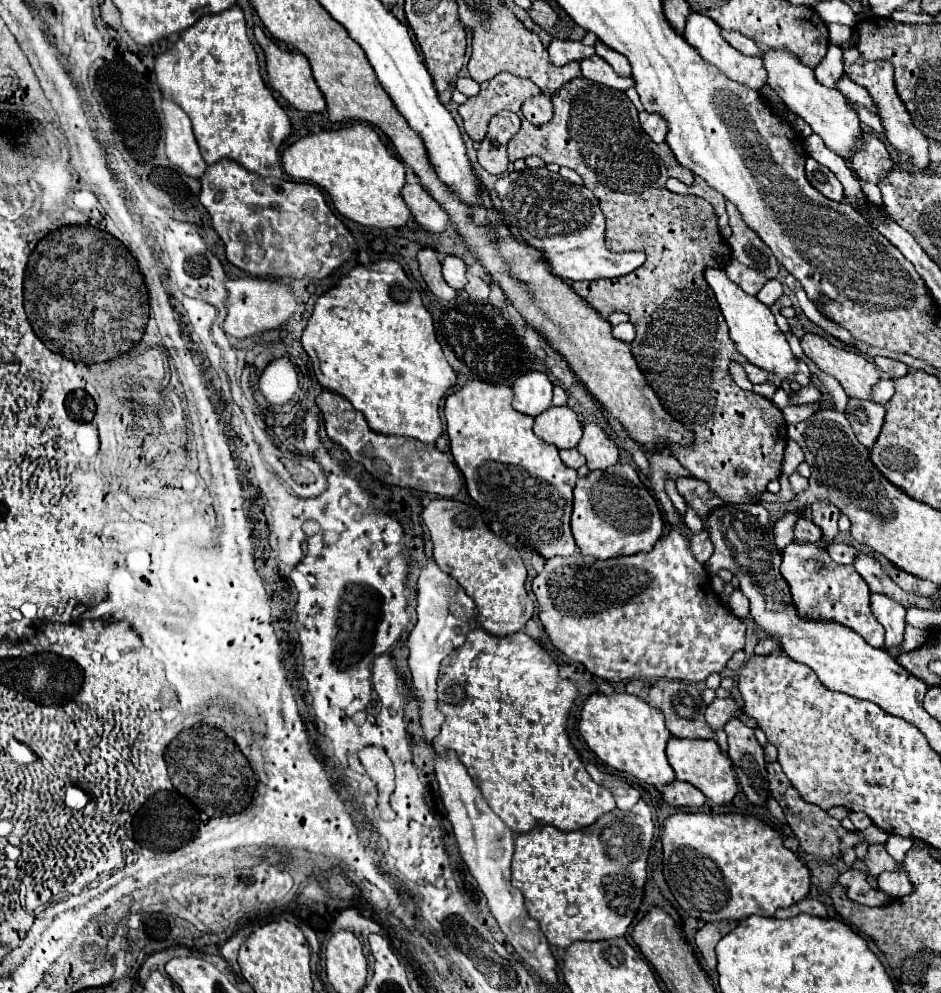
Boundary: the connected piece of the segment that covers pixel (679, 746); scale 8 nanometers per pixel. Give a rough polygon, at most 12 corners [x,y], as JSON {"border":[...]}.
{"border":[[669,738],[677,778],[715,804],[731,802],[737,778],[715,740]]}

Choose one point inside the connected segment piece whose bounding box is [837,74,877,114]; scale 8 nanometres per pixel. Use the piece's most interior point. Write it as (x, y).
(852, 91)

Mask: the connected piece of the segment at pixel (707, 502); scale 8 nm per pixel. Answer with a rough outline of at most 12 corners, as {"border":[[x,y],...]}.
{"border":[[677,478],[677,490],[697,510],[707,510],[723,504],[703,480]]}

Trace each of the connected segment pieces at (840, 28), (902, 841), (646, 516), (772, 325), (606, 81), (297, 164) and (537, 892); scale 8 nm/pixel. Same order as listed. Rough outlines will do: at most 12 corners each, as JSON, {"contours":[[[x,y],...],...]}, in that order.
{"contours":[[[827,24],[829,41],[842,46],[852,35],[843,24]],[[891,834],[885,846],[897,862],[913,846],[911,838]],[[631,464],[577,480],[571,530],[583,556],[653,550],[655,498]],[[707,268],[739,352],[769,380],[811,382],[769,306]],[[597,54],[579,62],[587,80],[615,90],[633,86]],[[369,124],[307,134],[281,160],[353,222],[401,228],[403,164]],[[645,800],[515,840],[511,884],[551,946],[625,936]]]}

